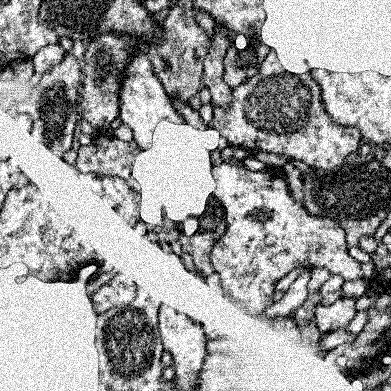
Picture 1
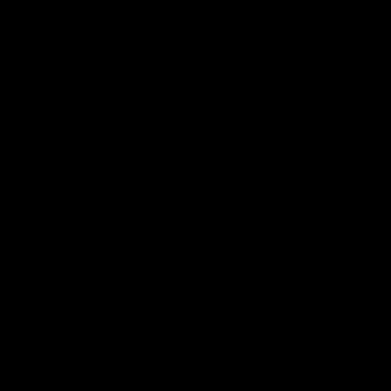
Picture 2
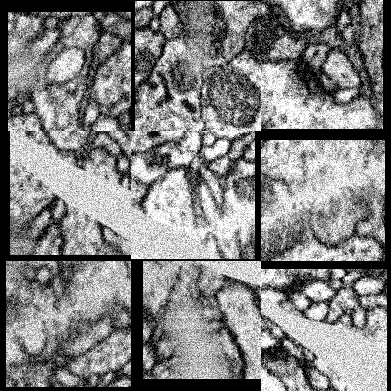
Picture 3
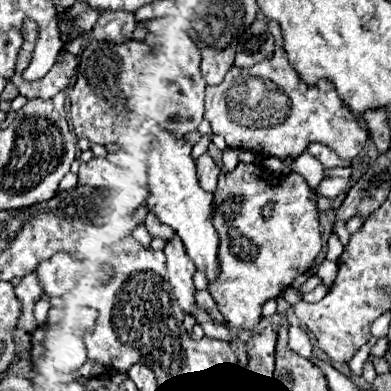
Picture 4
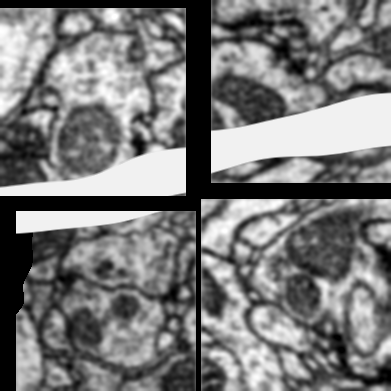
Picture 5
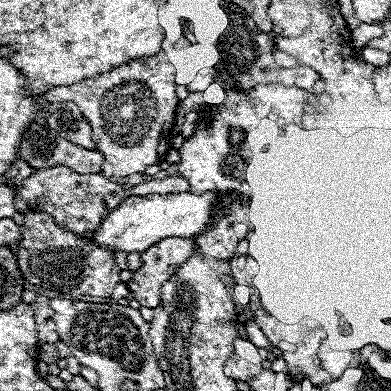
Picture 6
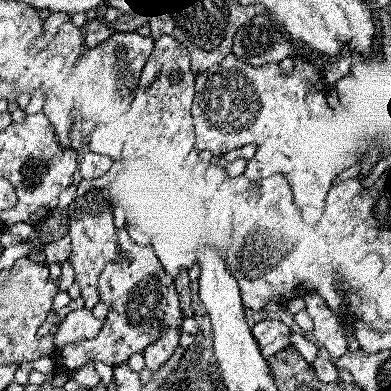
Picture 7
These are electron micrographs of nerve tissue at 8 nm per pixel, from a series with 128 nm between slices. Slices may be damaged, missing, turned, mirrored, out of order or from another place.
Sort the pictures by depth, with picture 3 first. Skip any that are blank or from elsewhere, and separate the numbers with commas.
3, 7, 5, 4, 6, 1

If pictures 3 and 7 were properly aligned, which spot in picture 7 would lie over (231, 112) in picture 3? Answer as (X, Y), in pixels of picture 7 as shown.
(223, 115)

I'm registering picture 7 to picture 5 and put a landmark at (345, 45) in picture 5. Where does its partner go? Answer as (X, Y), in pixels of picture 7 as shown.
(297, 349)

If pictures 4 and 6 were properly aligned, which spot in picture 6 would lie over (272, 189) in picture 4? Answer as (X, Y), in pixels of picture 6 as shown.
(210, 124)

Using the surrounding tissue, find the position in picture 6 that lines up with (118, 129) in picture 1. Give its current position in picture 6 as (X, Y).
(122, 268)

